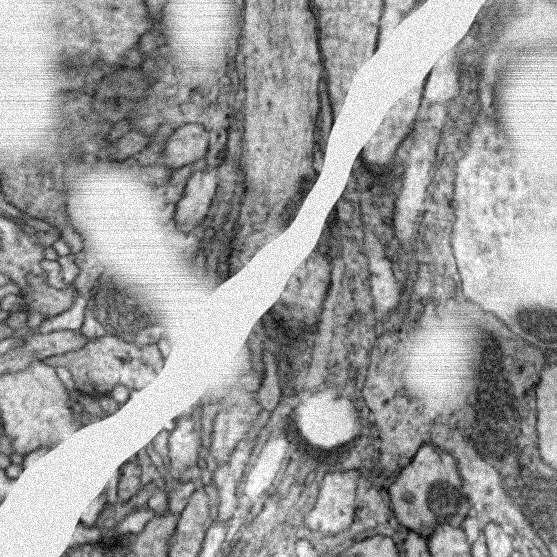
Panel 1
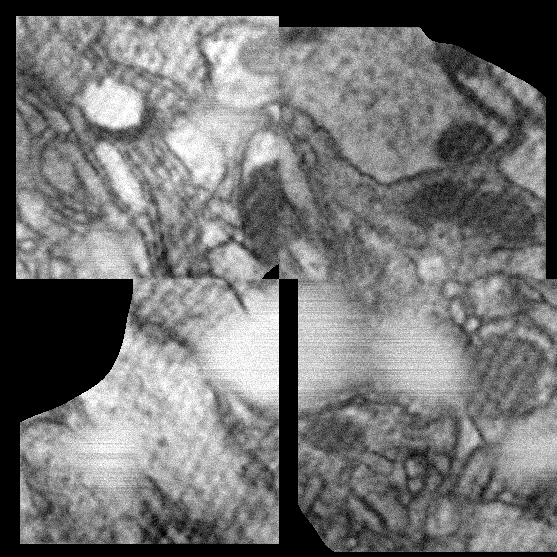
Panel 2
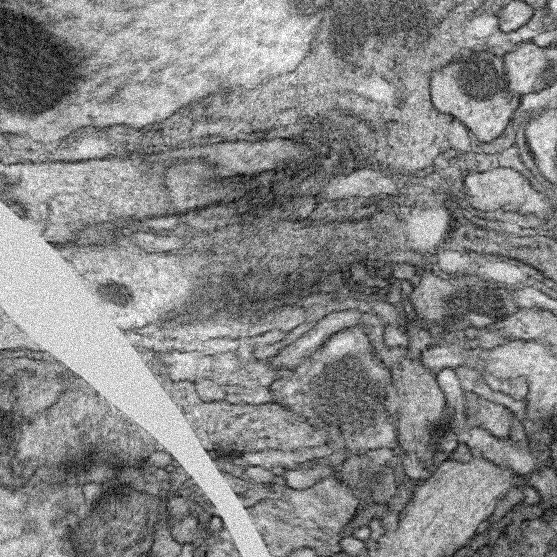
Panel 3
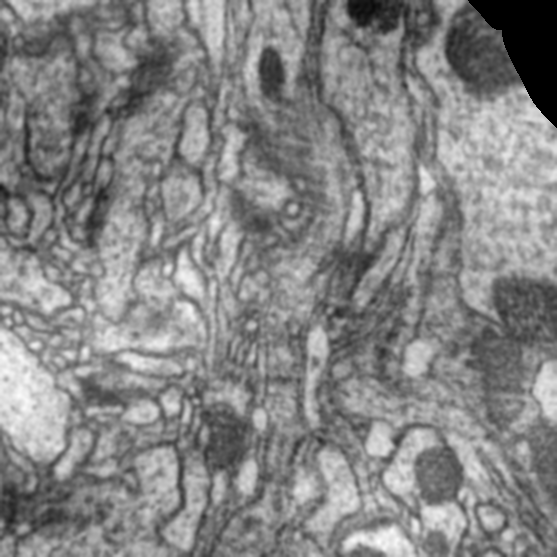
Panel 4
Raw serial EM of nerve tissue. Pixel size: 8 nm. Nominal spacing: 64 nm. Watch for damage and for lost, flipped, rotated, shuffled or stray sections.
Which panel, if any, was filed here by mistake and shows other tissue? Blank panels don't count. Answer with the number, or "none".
none

